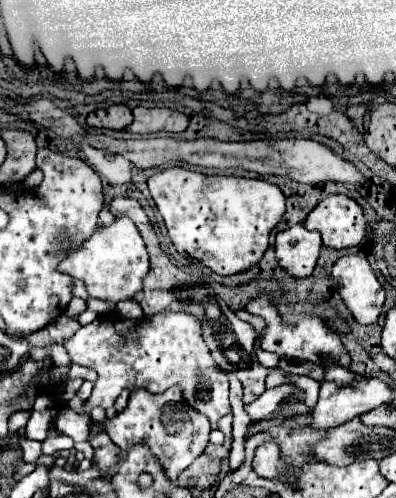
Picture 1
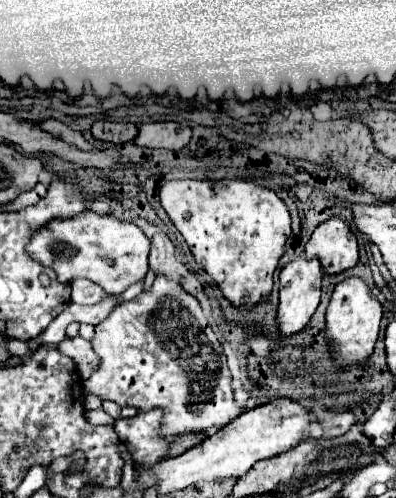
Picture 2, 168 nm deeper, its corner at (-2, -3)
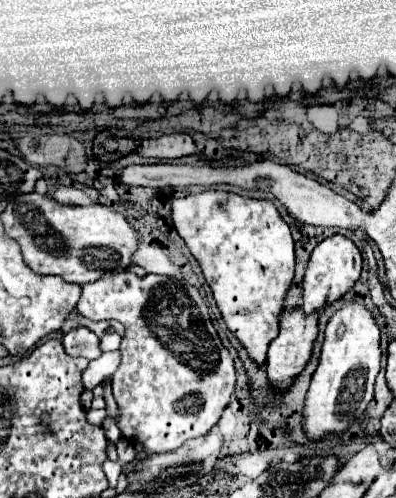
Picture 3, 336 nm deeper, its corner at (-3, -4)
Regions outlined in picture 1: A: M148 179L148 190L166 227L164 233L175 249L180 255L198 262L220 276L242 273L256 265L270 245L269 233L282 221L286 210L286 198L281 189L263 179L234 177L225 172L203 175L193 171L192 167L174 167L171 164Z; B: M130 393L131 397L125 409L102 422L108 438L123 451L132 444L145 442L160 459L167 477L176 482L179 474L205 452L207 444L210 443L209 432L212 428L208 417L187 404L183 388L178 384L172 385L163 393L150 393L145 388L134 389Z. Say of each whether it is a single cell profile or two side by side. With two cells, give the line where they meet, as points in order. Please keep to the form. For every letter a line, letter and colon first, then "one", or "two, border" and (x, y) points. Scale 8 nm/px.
A: one
B: one

